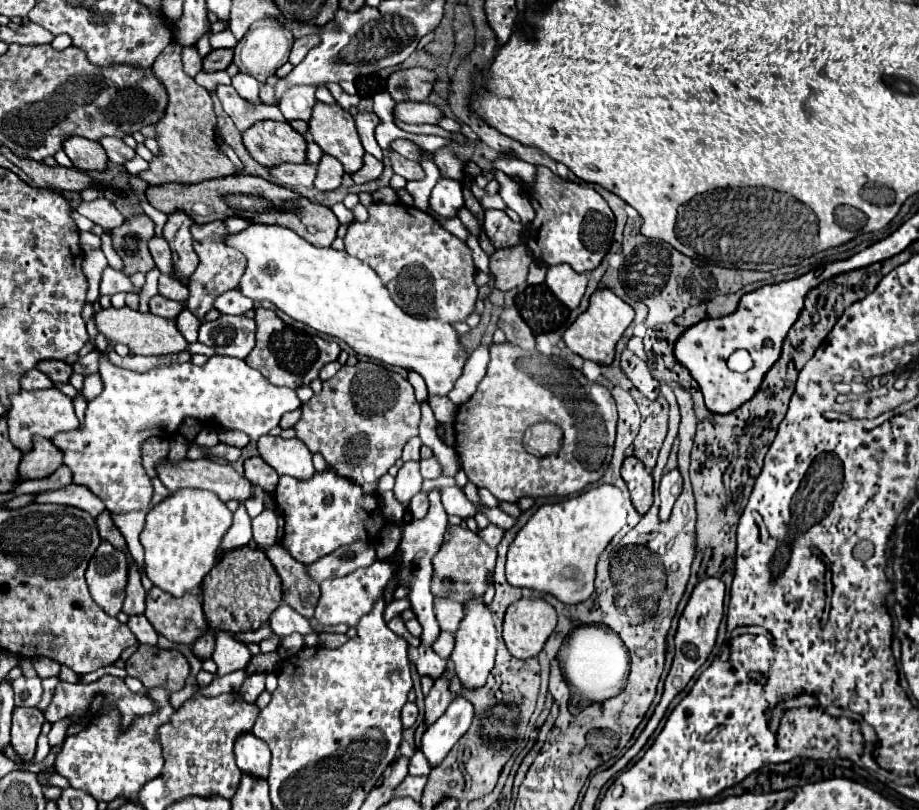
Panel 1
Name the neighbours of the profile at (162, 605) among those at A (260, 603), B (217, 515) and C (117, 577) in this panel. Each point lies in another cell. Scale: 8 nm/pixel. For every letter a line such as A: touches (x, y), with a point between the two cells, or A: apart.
A: touches (202, 612)
B: touches (170, 594)
C: apart

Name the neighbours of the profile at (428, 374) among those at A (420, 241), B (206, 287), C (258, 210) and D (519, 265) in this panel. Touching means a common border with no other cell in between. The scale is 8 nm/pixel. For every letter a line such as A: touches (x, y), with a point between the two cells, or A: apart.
A: touches (390, 294)
B: touches (240, 253)
C: touches (294, 231)
D: apart

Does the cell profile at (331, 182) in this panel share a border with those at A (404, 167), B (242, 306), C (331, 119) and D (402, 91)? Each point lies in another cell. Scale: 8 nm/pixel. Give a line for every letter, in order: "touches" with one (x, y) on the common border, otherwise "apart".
A: apart
B: apart
C: touches (336, 159)
D: apart

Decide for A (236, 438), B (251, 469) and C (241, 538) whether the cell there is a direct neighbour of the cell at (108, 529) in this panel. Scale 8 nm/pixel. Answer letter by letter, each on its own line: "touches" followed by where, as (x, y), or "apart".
A: apart
B: apart
C: apart

